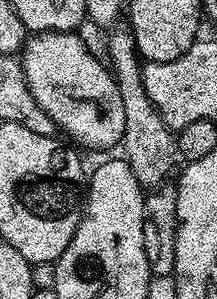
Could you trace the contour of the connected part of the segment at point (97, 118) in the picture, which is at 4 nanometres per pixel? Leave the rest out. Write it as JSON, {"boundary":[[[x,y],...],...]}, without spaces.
{"boundary":[[[64,30],[34,33],[20,51],[19,61],[35,104],[51,116],[62,135],[70,134],[78,147],[109,150],[124,136],[123,99],[112,69],[89,51],[88,44],[79,35]]]}

